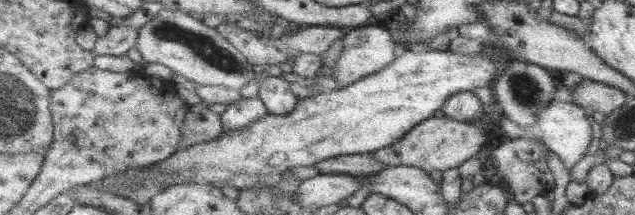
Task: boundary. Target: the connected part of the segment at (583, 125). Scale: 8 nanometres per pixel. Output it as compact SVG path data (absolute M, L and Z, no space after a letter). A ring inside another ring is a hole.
M558 97L536 114L536 129L549 151L554 152L568 170L572 170L589 150L593 131L586 117L587 111L565 97Z

